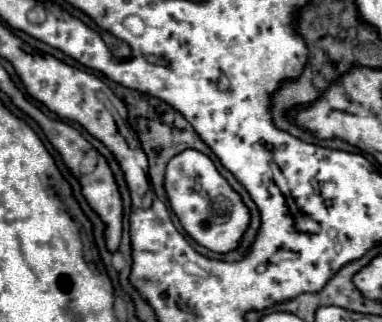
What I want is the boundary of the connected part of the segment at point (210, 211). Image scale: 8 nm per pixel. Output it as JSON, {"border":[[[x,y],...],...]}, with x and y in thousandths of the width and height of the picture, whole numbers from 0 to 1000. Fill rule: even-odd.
{"border":[[[487,463],[450,488],[435,519],[435,599],[482,717],[529,767],[560,786],[597,786],[628,767],[654,699],[654,649],[634,612],[571,537],[555,494],[513,463]]]}

